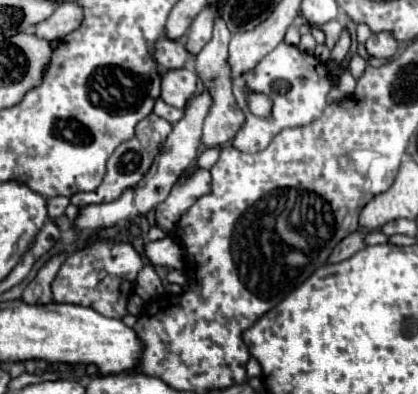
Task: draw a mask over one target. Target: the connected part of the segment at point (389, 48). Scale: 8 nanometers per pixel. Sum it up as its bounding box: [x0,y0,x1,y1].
[365,32,397,58]

